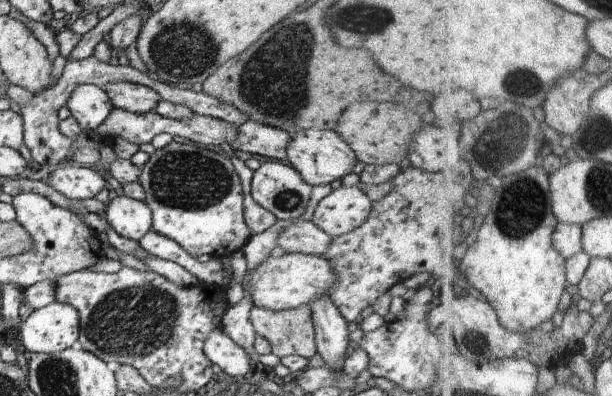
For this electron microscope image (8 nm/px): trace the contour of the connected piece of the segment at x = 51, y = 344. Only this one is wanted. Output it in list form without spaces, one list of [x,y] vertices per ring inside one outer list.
[[[54,300],[46,307],[34,310],[26,321],[21,323],[18,337],[26,348],[26,354],[29,352],[53,354],[77,346],[80,335],[79,327],[80,316],[77,309]]]

